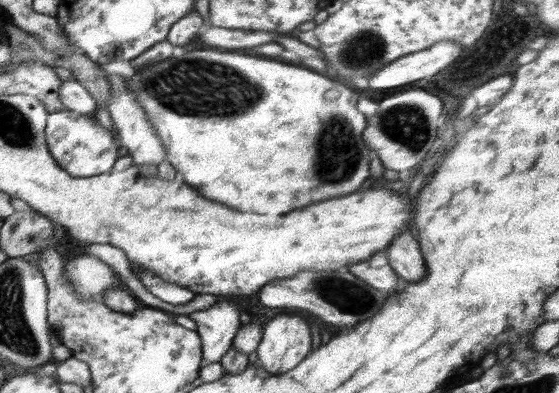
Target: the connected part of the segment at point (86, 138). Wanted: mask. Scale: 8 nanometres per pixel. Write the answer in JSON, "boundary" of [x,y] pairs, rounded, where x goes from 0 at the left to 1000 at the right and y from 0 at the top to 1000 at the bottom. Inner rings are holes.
{"boundary":[[[120,277],[86,295],[84,374],[104,422],[131,450],[166,450],[193,438],[213,402],[202,344],[175,313],[170,295],[140,290]]]}

